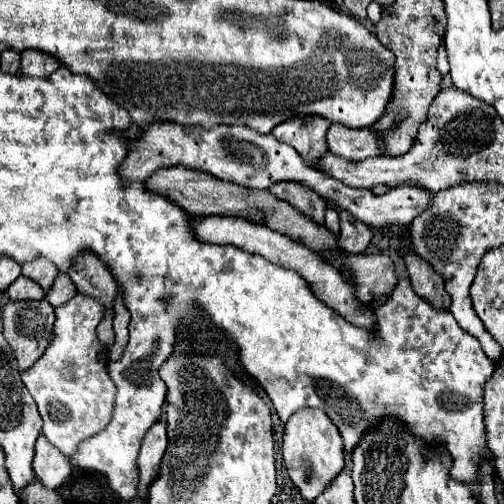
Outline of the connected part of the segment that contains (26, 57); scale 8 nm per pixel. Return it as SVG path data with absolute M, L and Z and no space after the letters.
M28 49L20 53L20 75L24 77L48 77L60 67L56 57Z

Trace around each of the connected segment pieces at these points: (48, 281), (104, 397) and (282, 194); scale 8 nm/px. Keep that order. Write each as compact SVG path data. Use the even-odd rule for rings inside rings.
M38 257L38 259L28 261L28 263L22 265L22 275L34 279L36 283L40 283L40 285L48 291L48 289L52 287L54 277L58 275L58 269L56 269L56 265L52 265L48 259Z
M76 293L76 297L56 307L54 313L54 339L42 357L22 373L22 381L30 389L44 419L46 439L70 457L80 441L96 435L110 421L116 387L112 387L106 373L108 349L96 337L96 327L104 317L104 305L94 297Z
M280 183L280 185L272 185L270 193L286 203L290 203L296 211L300 211L302 215L310 217L314 223L324 225L324 213L326 213L326 205L320 201L320 197L316 197L316 193L312 193L310 189L304 189L302 185L292 185L292 183Z

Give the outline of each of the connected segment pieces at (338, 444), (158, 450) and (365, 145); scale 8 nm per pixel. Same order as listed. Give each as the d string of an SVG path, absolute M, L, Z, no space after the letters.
M312 407L298 409L286 423L284 431L284 445L282 445L282 459L288 469L288 475L292 483L300 489L302 497L308 501L314 501L326 485L340 473L346 465L346 455L342 447L342 437L336 429L336 425L330 421L330 417Z
M156 421L148 433L142 439L142 447L138 453L138 497L144 499L148 495L148 485L156 479L158 475L158 467L160 467L160 459L164 455L164 449L168 445L168 437L166 437L166 423L164 421Z
M332 123L328 133L328 151L350 161L364 161L364 157L382 155L382 141L376 139L370 129L348 129L346 125Z

